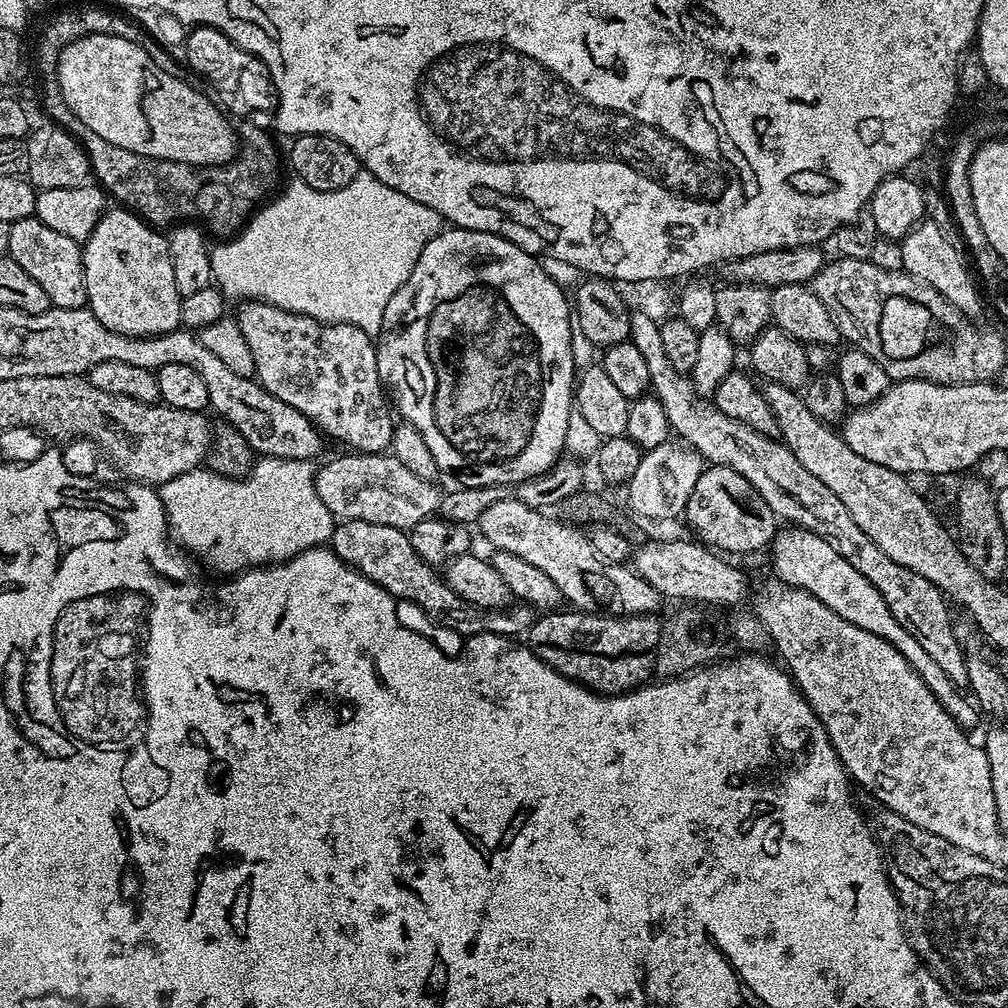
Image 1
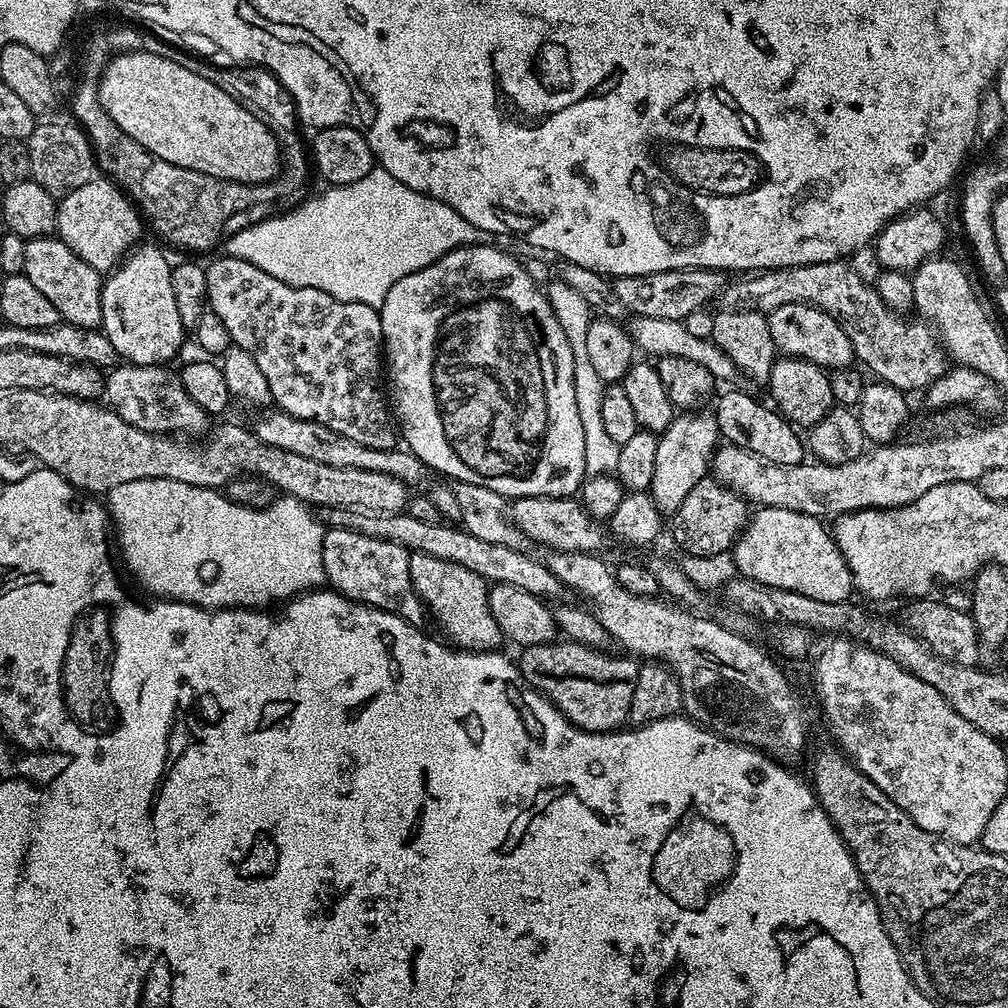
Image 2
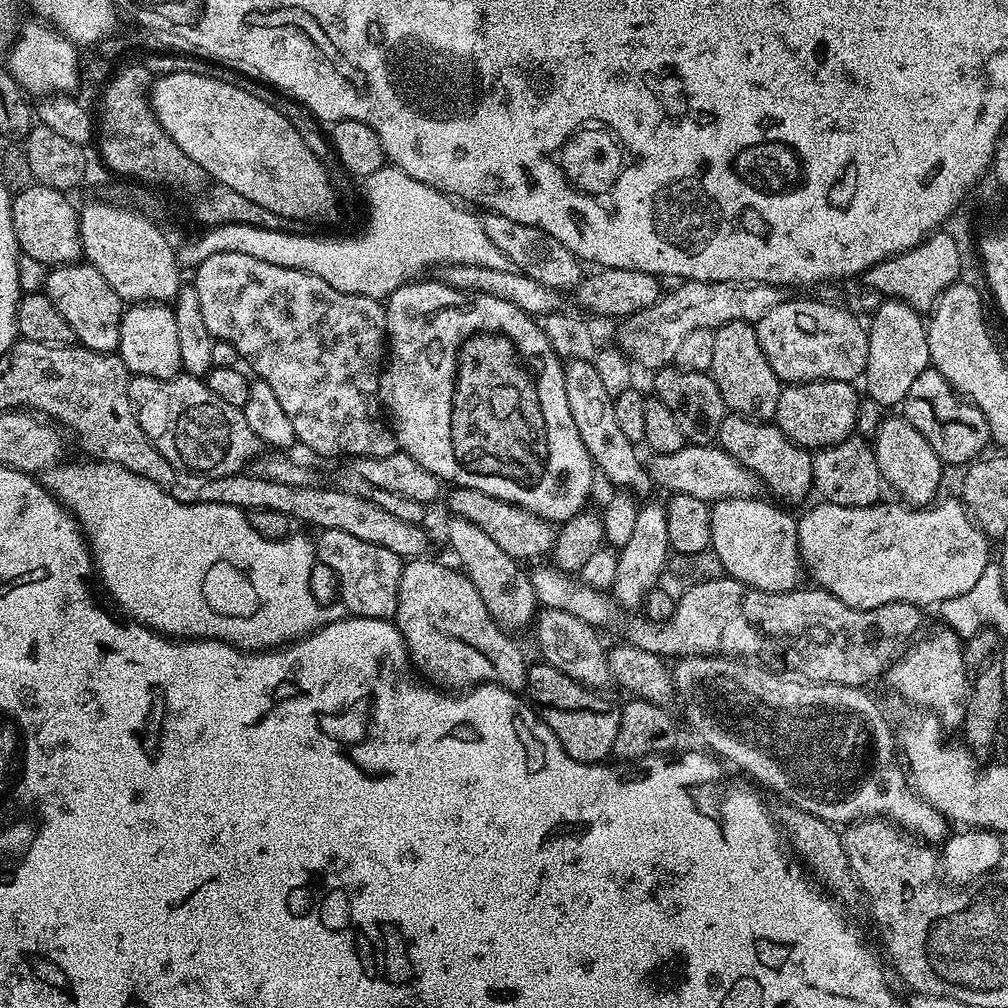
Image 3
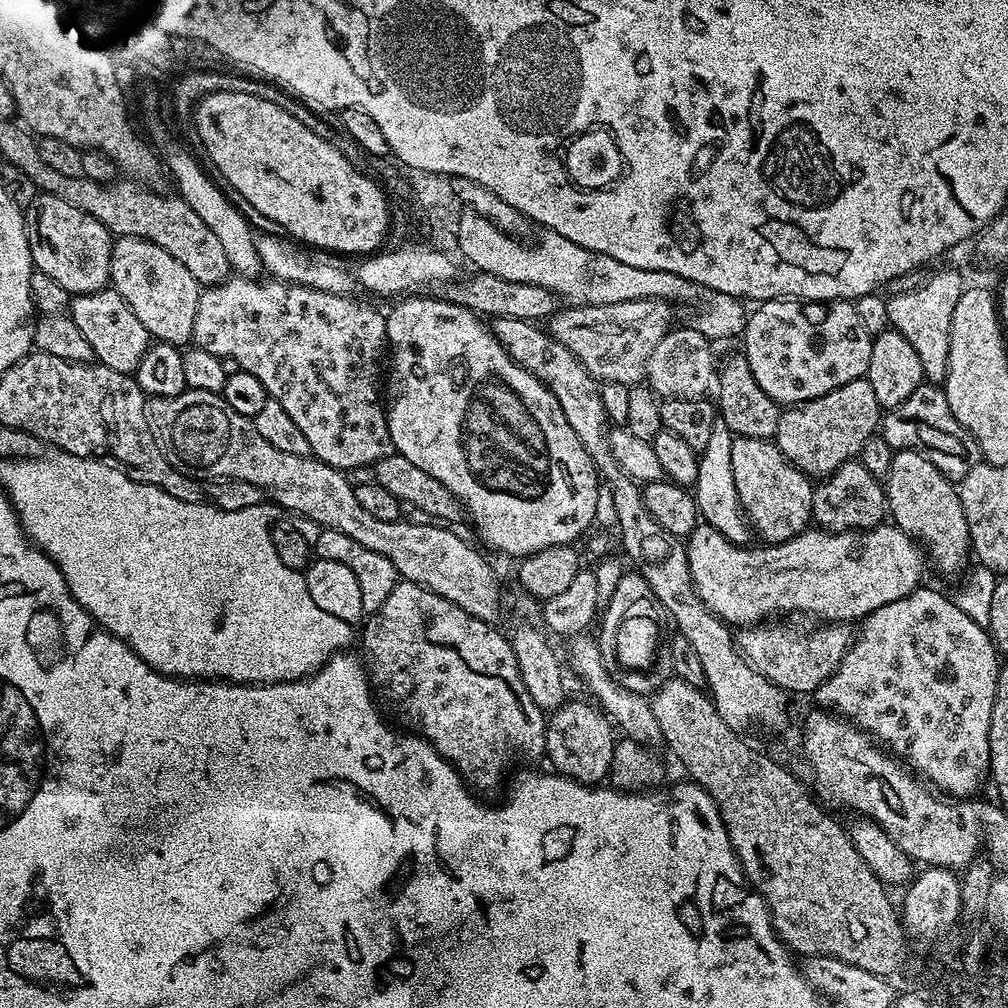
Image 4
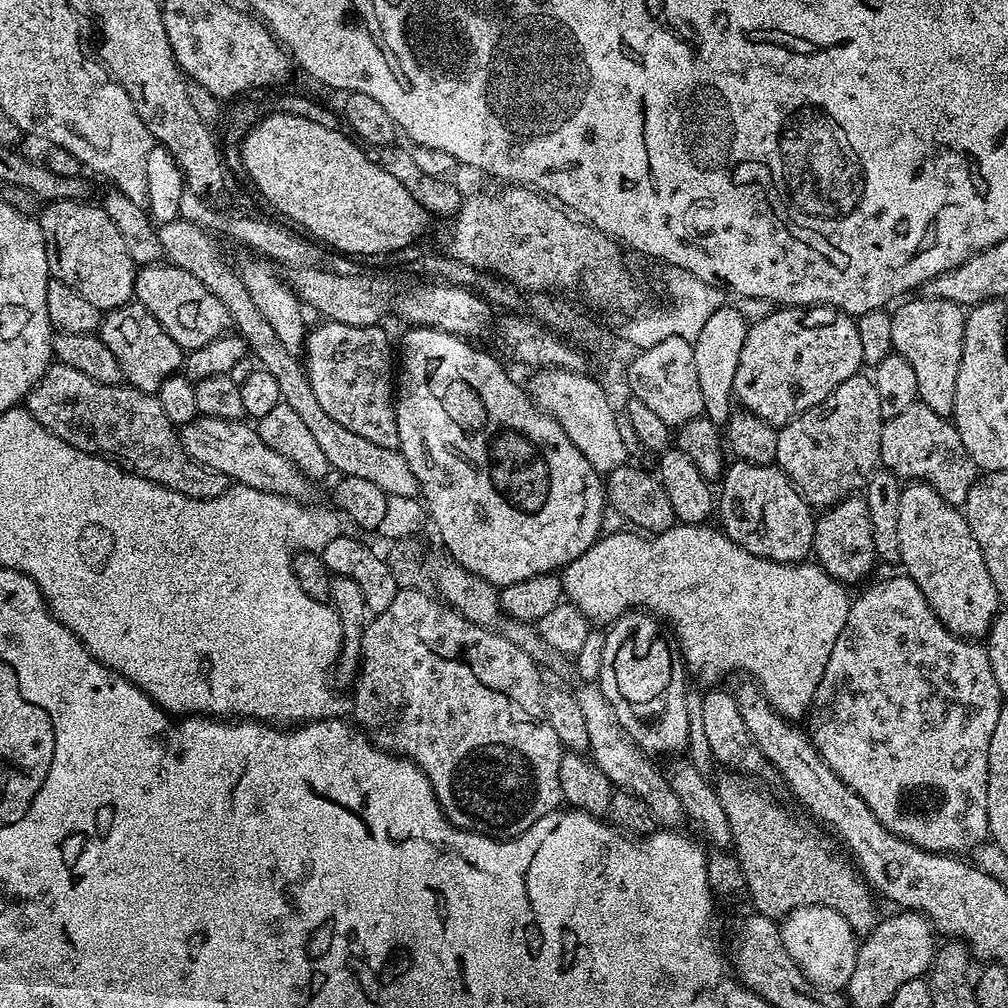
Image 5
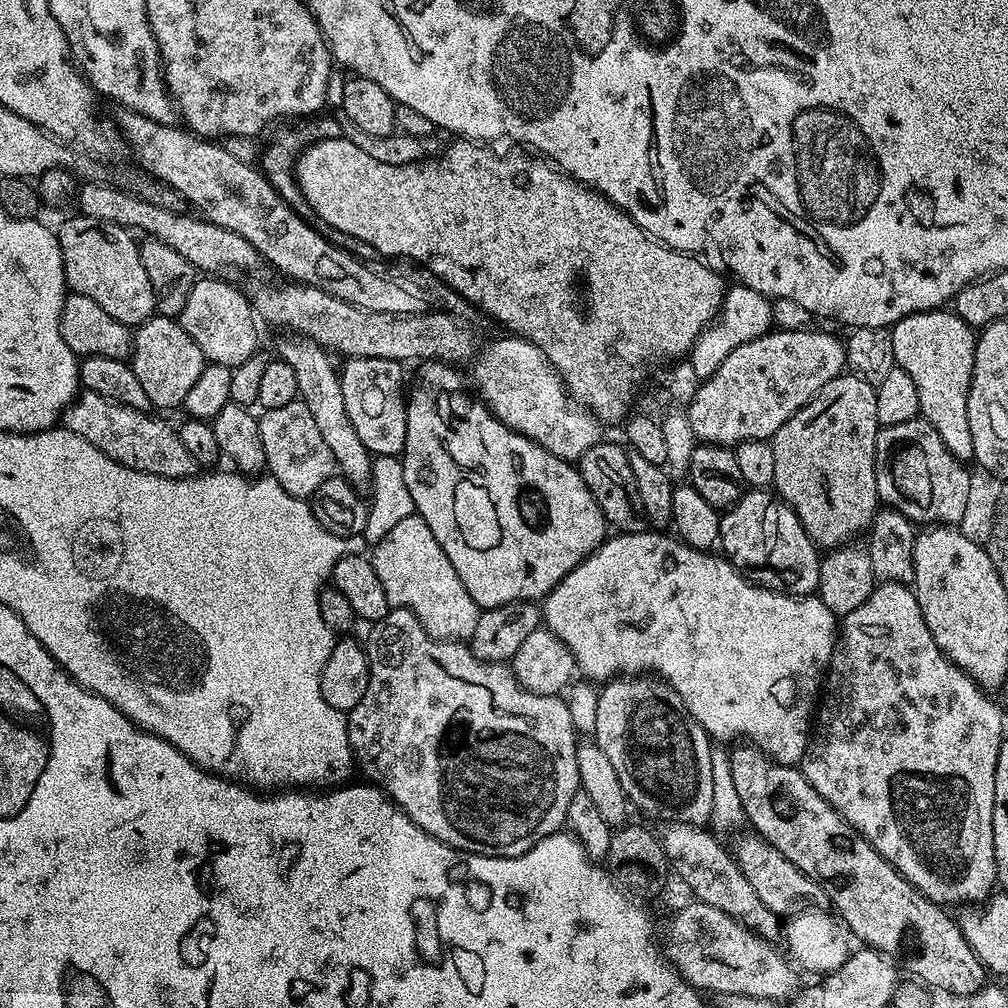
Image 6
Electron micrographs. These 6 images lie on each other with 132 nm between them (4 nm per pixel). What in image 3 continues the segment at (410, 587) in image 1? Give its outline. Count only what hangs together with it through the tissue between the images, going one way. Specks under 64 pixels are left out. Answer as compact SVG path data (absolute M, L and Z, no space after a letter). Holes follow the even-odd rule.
M323 530L315 537L317 561L334 570L339 584L338 600L348 616L361 616L375 620L392 620L398 610L398 586L405 561L386 546L362 542L346 530Z

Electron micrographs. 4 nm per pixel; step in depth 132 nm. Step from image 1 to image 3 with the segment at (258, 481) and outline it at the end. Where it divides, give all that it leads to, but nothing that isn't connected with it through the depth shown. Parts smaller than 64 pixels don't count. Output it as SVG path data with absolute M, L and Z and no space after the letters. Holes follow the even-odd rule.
M61 462L54 468L43 473L42 483L69 512L80 526L84 539L92 554L95 571L98 580L104 583L104 588L116 599L116 604L135 623L144 624L169 638L187 638L190 640L221 640L241 650L271 650L281 646L287 646L297 640L303 640L312 632L323 628L332 620L345 619L344 605L336 602L331 606L319 604L310 592L311 568L317 563L316 546L313 537L293 534L284 540L267 540L250 526L248 517L240 508L234 506L222 506L221 504L183 504L178 502L166 490L154 486L146 478L134 474L117 464L107 462L88 462L92 464L68 464Z

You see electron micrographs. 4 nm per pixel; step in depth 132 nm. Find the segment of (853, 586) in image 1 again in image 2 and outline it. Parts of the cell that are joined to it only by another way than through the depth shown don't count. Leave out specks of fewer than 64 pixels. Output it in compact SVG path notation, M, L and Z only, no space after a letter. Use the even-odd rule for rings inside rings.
M759 507L741 529L732 548L737 573L748 580L793 590L820 602L846 602L853 595L852 575L819 519L778 507Z

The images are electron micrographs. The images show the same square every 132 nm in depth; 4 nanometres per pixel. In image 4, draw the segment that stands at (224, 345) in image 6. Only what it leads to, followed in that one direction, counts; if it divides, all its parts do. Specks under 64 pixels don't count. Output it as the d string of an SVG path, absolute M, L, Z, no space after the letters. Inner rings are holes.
M122 236L112 245L110 274L111 287L122 294L126 306L134 310L138 322L146 326L153 341L177 346L191 341L202 285L190 270L186 270L186 266L182 266L182 262L178 262L178 258L174 258L174 254L166 254L162 246L154 246L154 242L149 240Z

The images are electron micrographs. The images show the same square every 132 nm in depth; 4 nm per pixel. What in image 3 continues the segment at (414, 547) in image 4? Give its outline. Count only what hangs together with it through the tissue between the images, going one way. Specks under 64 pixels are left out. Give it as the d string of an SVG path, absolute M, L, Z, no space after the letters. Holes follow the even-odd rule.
M181 374L169 380L159 380L149 376L132 376L128 382L128 397L136 409L136 421L142 426L146 438L169 462L179 465L183 471L196 472L200 476L229 476L245 471L246 466L261 455L260 439L254 430L250 430L244 409L222 402L222 398L218 398L218 394L214 394L201 377Z

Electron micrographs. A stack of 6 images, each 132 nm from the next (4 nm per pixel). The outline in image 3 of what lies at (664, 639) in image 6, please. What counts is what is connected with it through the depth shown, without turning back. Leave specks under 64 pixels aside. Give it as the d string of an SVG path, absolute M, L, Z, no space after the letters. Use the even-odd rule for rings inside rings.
M937 499L927 506L896 504L871 504L870 506L838 506L820 502L804 517L800 516L797 538L800 558L807 575L812 575L819 587L826 589L851 608L870 610L874 606L886 606L890 602L906 602L917 606L939 605L940 601L956 598L970 590L977 582L982 570L990 561L989 537L976 525L964 501Z

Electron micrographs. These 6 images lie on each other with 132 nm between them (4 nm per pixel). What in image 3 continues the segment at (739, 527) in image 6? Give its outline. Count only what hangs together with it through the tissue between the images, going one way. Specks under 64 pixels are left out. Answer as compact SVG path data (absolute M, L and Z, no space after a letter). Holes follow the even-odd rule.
M735 414L725 415L716 439L726 454L732 455L741 464L760 476L763 485L778 496L804 496L813 491L812 458L813 453L795 444L775 423L751 420Z

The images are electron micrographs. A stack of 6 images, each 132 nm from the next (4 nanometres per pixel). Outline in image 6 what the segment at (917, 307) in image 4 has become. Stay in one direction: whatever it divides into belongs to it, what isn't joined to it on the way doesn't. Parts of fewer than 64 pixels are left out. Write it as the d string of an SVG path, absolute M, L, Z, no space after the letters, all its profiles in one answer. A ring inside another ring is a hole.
M952 310L915 312L890 329L895 367L906 370L918 389L920 416L946 442L954 458L968 462L974 457L974 438L970 435L968 395L974 374L974 350L977 333Z

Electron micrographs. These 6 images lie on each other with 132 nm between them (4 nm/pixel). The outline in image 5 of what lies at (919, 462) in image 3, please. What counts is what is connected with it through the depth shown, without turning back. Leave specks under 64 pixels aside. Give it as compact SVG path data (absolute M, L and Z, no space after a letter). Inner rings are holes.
M923 482L903 485L899 503L899 551L903 571L922 590L930 610L934 610L946 630L973 642L987 637L1002 608L1000 595L963 511L946 502L934 486Z

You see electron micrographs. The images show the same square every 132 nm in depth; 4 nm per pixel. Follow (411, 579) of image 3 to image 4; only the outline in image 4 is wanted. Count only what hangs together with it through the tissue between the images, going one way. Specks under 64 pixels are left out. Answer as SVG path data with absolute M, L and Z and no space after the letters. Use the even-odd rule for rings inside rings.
M401 579L394 586L394 590L390 590L389 596L386 597L386 602L382 602L380 609L377 612L371 613L363 621L363 626L365 652L363 652L363 655L367 660L366 671L375 699L379 701L383 711L389 717L392 715L397 720L395 723L401 729L421 736L423 740L427 740L428 743L432 744L437 754L455 768L458 775L460 775L460 779L464 781L469 789L475 790L477 793L492 792L503 782L504 771L507 770L508 763L519 752L524 756L536 756L544 752L545 713L536 705L534 698L530 698L530 693L527 692L526 685L522 683L522 674L518 674L518 658L514 658L511 639L505 633L503 636L496 629L496 626L493 626L489 621L474 618L470 614L466 614L466 610L454 606L454 602L450 602L446 598L442 598L438 594L434 594L430 590L418 586L414 582Z

